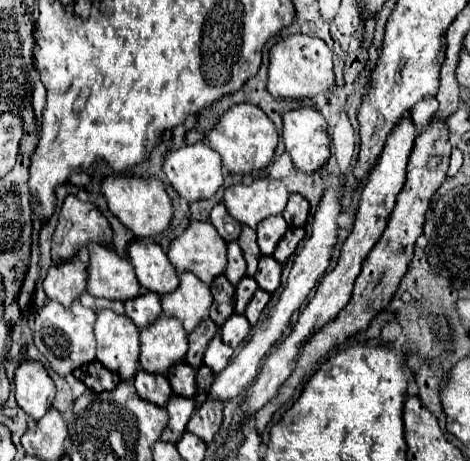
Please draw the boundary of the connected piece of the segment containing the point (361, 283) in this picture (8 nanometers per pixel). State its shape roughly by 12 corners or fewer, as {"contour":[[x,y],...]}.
{"contour":[[430,121],[416,137],[406,183],[364,261],[350,303],[302,349],[256,431],[318,361],[368,327],[392,299],[446,181],[450,133]]}

